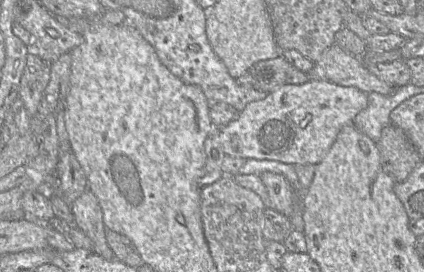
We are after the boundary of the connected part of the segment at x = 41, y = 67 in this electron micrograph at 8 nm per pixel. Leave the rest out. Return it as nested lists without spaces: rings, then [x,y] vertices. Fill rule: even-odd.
[[[31,50],[26,58],[18,92],[18,97],[22,99],[30,118],[38,111],[40,100],[49,79],[49,64]]]

